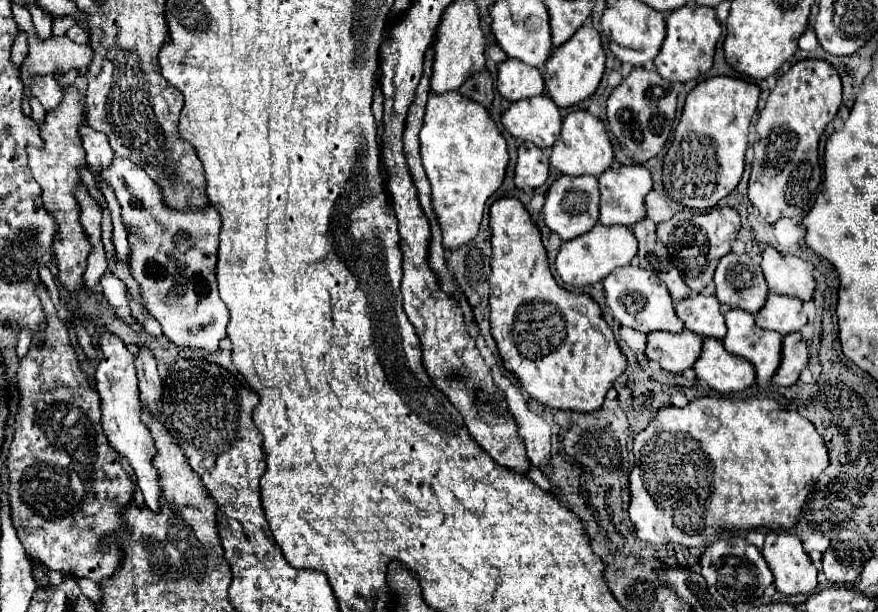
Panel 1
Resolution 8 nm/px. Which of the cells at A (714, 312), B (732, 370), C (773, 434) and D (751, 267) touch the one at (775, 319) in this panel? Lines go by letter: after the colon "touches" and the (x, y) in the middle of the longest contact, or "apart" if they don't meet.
A: apart
B: apart
C: apart
D: touches (764, 304)

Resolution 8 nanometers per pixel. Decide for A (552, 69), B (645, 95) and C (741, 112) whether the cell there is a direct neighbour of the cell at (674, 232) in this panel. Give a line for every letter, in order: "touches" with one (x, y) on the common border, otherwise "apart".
A: apart
B: apart
C: touches (698, 209)

